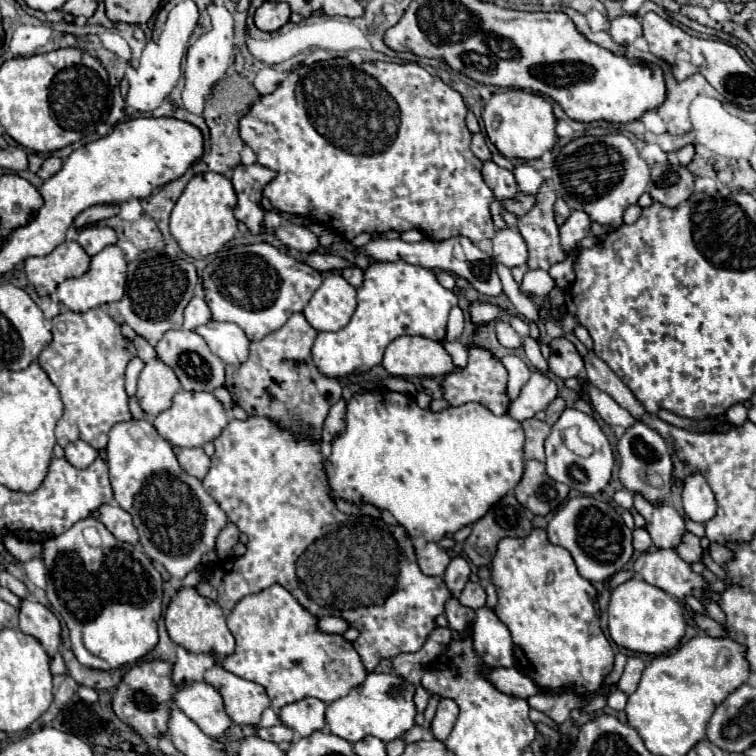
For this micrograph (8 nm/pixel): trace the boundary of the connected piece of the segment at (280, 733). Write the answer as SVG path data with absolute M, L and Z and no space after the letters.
M276 725L276 727L266 727L266 729L260 727L258 735L266 741L272 741L272 743L282 743L282 741L290 743L294 739L294 731L288 729L286 725Z

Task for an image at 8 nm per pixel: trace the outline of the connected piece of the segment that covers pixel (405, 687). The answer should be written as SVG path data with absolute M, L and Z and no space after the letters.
M368 673L362 685L350 689L346 697L336 699L326 709L326 725L330 731L350 743L360 741L366 735L374 735L382 741L394 741L414 727L416 685L398 673Z

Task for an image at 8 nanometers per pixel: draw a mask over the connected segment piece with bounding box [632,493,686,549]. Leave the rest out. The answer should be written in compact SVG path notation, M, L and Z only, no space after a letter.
M642 493L634 495L634 509L644 515L646 519L646 531L650 533L656 547L676 547L680 543L680 537L684 533L684 519L670 503L654 505L648 499L644 499Z

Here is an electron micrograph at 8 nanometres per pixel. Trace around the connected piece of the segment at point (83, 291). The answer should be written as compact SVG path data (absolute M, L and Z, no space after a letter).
M108 245L104 247L100 253L96 253L90 261L90 269L76 279L66 279L64 283L58 285L58 299L62 305L66 305L72 311L88 311L94 309L98 305L110 303L110 301L120 301L120 297L124 295L124 287L126 287L126 255L118 245Z

